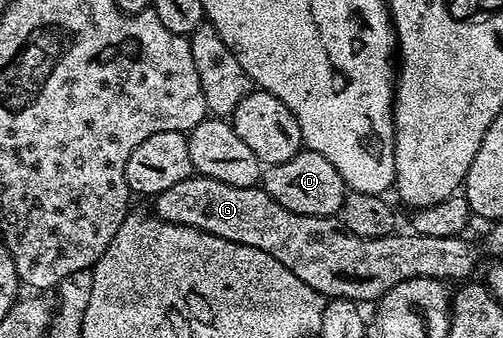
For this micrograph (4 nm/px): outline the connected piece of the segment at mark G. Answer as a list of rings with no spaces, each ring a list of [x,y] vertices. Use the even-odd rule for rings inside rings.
[[[192,176],[181,180],[181,184],[173,184],[173,188],[165,188],[165,192],[154,195],[153,202],[153,213],[163,222],[197,228],[206,234],[221,236],[225,240],[233,240],[237,244],[245,244],[261,252],[269,252],[269,256],[285,264],[285,268],[289,268],[289,272],[293,272],[293,276],[297,276],[299,282],[309,284],[309,288],[313,288],[327,300],[347,298],[356,304],[375,304],[394,286],[414,278],[436,278],[441,283],[446,283],[447,278],[467,280],[472,277],[471,269],[479,258],[478,248],[473,243],[466,242],[466,237],[463,236],[454,238],[396,232],[387,234],[384,238],[362,238],[340,228],[334,217],[318,218],[289,212],[289,208],[277,204],[277,200],[273,200],[273,196],[269,196],[259,186],[237,188],[233,184],[221,184],[221,180],[202,176]]]

